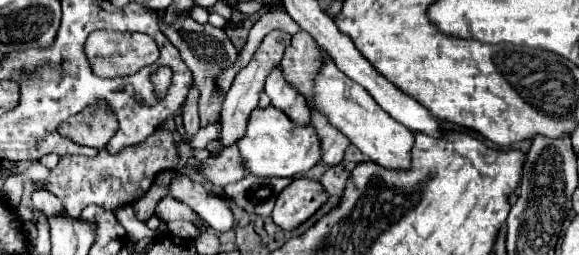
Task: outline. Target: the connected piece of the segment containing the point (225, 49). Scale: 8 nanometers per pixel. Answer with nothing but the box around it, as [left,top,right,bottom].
[158,18,238,126]

